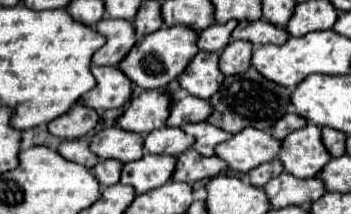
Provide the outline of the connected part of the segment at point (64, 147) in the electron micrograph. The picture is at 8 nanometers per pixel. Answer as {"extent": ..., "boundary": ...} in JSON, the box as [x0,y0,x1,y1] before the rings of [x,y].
{"extent":[59,139,97,169],"boundary":[[[73,139],[73,141],[61,141],[59,145],[59,155],[63,155],[67,161],[75,161],[87,169],[91,169],[93,165],[97,165],[97,157],[93,157],[93,153],[89,151],[87,139]]]}

